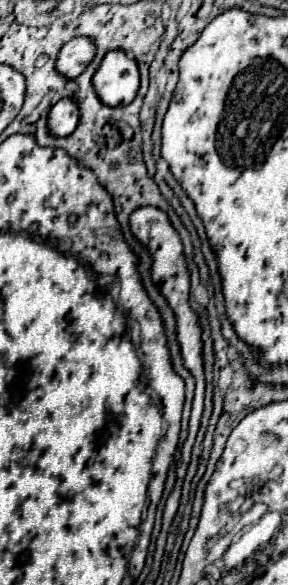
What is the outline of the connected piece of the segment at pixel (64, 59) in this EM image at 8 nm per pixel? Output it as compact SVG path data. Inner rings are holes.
M87 36L69 40L59 52L57 68L59 68L59 72L63 72L63 76L73 80L91 64L91 60L95 58L95 52L97 52L97 46Z

